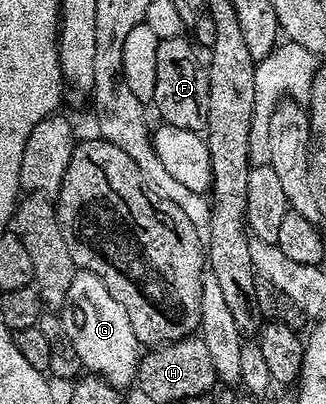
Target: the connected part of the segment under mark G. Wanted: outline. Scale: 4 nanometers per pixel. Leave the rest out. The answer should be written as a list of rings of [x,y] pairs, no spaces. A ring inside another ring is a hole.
[[[78,270],[74,274],[69,299],[81,314],[77,319],[77,332],[73,331],[71,338],[82,368],[105,379],[112,387],[132,388],[143,348],[135,337],[135,329],[131,329],[131,317],[127,317],[127,309],[123,309],[123,305],[119,305],[119,301],[111,297],[107,285],[103,285],[103,281],[99,281],[99,277],[95,277],[95,273],[90,271]]]

